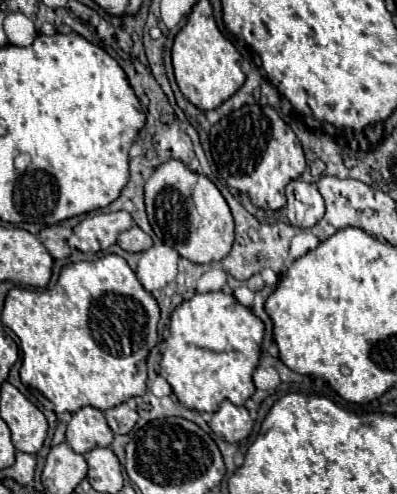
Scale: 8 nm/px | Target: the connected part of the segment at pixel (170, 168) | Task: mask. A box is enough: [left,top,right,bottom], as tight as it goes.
[145,160,233,264]

